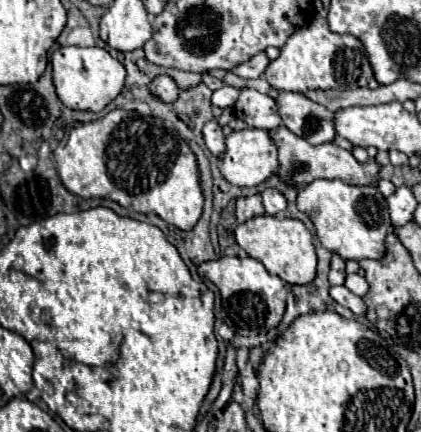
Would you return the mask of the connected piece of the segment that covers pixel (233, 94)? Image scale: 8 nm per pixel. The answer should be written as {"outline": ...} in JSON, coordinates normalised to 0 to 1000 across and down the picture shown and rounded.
{"outline":[[[532,197],[527,206],[513,206],[504,215],[504,243],[532,252],[532,248],[551,248],[561,238],[561,225],[570,220],[570,206],[561,201],[546,201],[546,197]]]}

